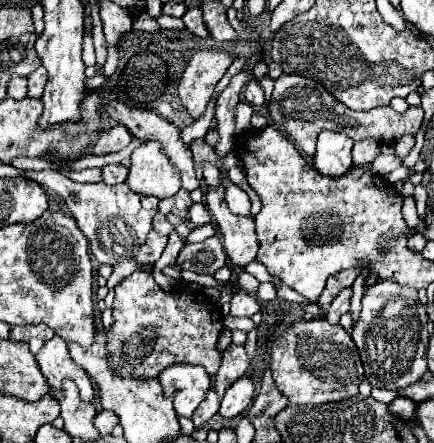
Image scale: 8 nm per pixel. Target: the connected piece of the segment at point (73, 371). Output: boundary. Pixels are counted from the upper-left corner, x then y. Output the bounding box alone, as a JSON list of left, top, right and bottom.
[36,336,94,400]

